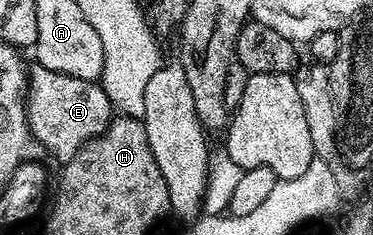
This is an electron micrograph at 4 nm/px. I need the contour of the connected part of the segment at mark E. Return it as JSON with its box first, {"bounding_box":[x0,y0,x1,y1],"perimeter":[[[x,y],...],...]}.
{"bounding_box":[25,69,113,164],"perimeter":[[[36,69],[36,74],[29,78],[29,89],[25,94],[25,109],[27,111],[27,123],[31,133],[39,141],[40,147],[47,150],[55,158],[60,158],[60,163],[66,164],[79,153],[80,149],[88,142],[94,142],[100,134],[107,131],[113,117],[113,107],[103,91],[102,85],[82,82],[79,78],[66,78],[64,74],[54,74],[51,70]]]}

